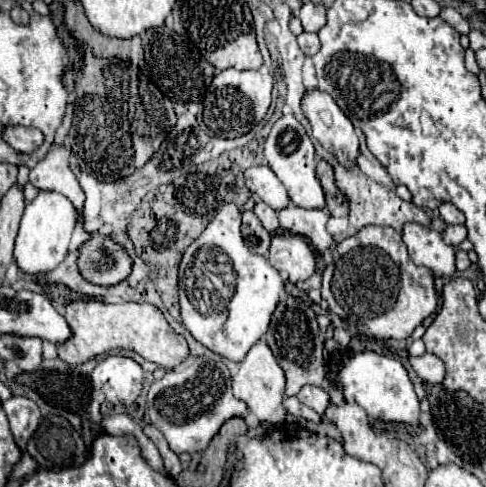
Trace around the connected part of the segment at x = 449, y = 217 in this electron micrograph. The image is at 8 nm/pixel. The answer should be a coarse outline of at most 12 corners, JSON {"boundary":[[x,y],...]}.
{"boundary":[[442,203],[440,215],[446,223],[464,225],[464,213],[452,203]]}

